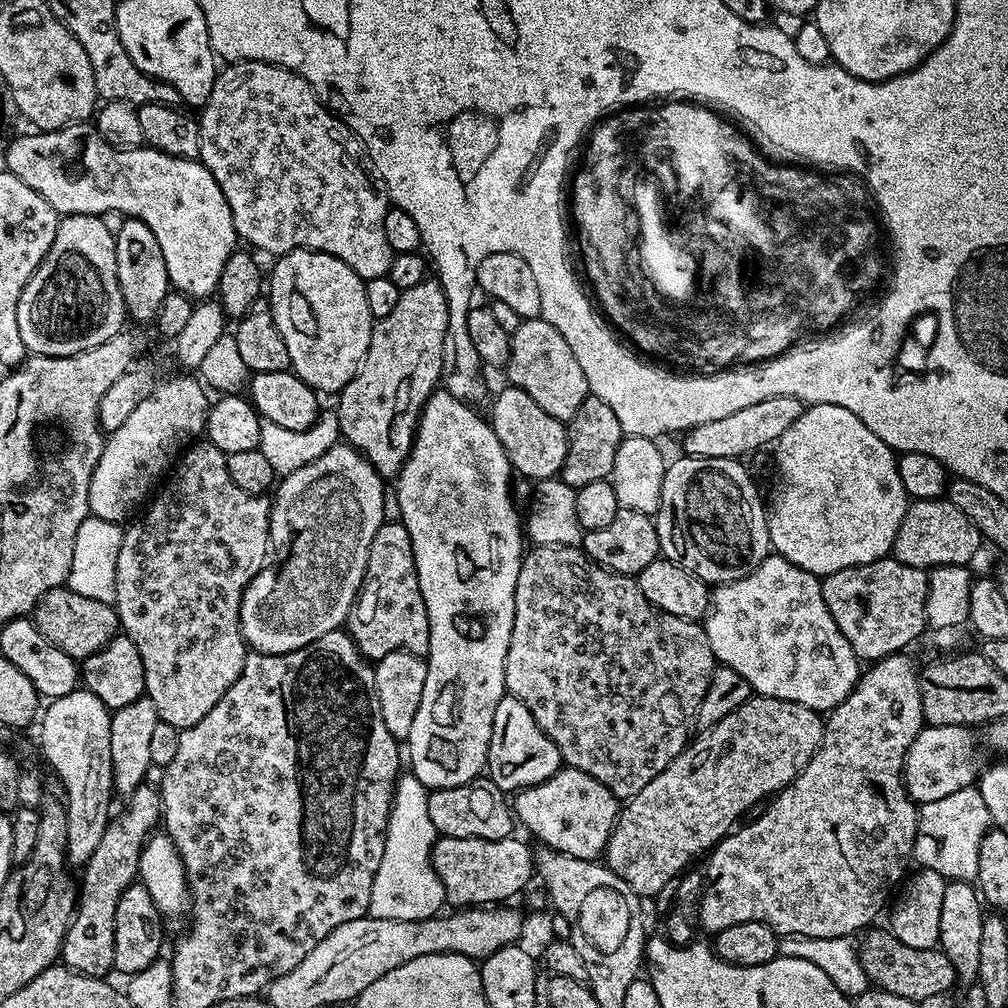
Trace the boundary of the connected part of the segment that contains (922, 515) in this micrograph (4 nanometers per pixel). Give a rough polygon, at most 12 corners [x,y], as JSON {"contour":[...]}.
{"contour":[[947,498],[912,500],[891,555],[968,566],[980,531]]}

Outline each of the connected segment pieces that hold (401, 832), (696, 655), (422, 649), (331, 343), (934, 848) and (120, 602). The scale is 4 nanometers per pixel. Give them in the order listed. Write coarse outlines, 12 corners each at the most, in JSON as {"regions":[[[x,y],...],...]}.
{"regions":[[[397,779],[367,915],[429,920],[432,865],[429,789]],[[583,547],[521,559],[504,687],[631,798],[718,661]],[[381,524],[346,621],[364,659],[424,658],[410,534]],[[309,248],[266,280],[291,371],[356,377],[374,321],[364,281]],[[979,787],[921,804],[914,860],[975,881],[992,815]],[[193,443],[116,563],[123,635],[175,730],[250,649],[267,495]]]}

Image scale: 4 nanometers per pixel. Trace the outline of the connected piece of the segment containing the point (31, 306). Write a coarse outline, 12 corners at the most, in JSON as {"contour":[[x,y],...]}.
{"contour":[[65,215],[18,298],[29,353],[125,327],[115,235]]}

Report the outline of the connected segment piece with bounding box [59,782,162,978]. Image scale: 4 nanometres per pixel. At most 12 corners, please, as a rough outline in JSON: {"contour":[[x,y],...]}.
{"contour":[[145,782],[83,865],[60,947],[82,975],[113,971],[120,895],[162,820]]}

